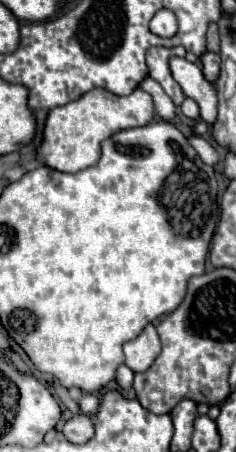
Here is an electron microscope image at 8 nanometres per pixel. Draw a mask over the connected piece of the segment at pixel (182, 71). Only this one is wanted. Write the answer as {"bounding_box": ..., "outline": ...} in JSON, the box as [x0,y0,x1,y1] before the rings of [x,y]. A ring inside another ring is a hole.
{"bounding_box":[171,58,217,126],"outline":[[[171,58],[171,72],[185,96],[199,104],[201,120],[213,126],[217,120],[217,92],[215,86],[203,76],[203,70],[185,58]]]}

